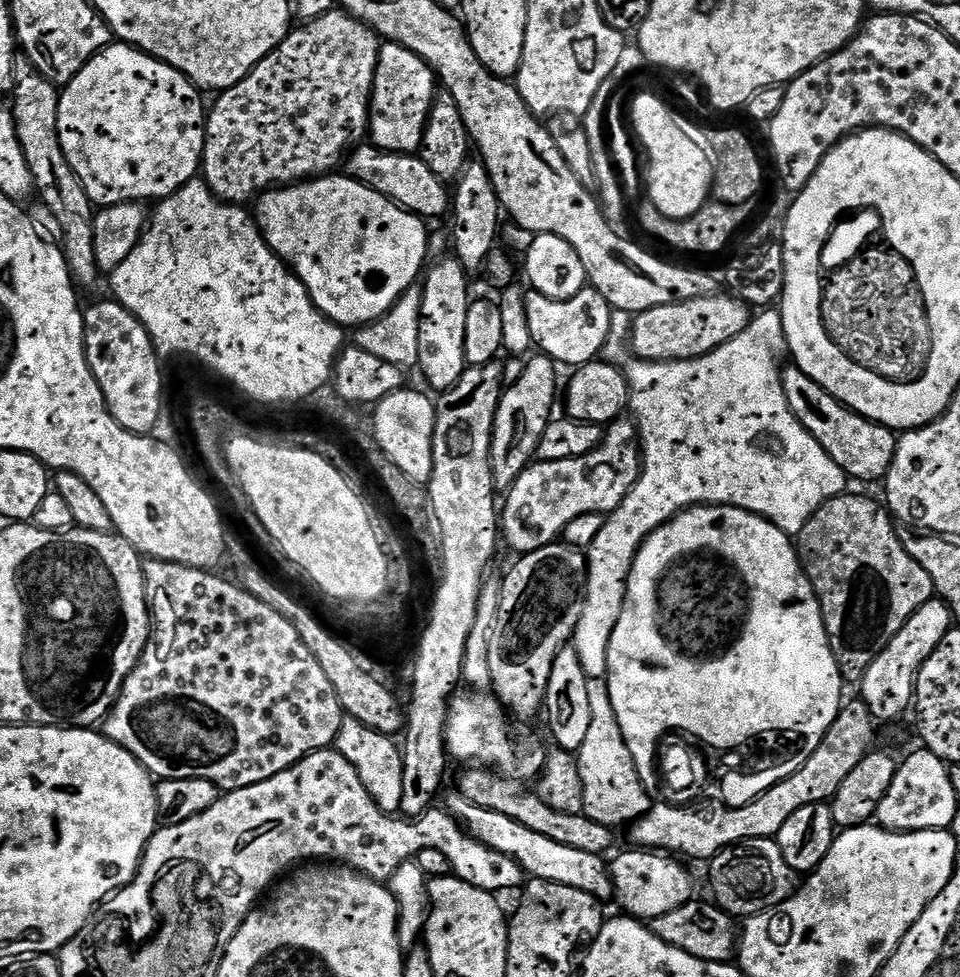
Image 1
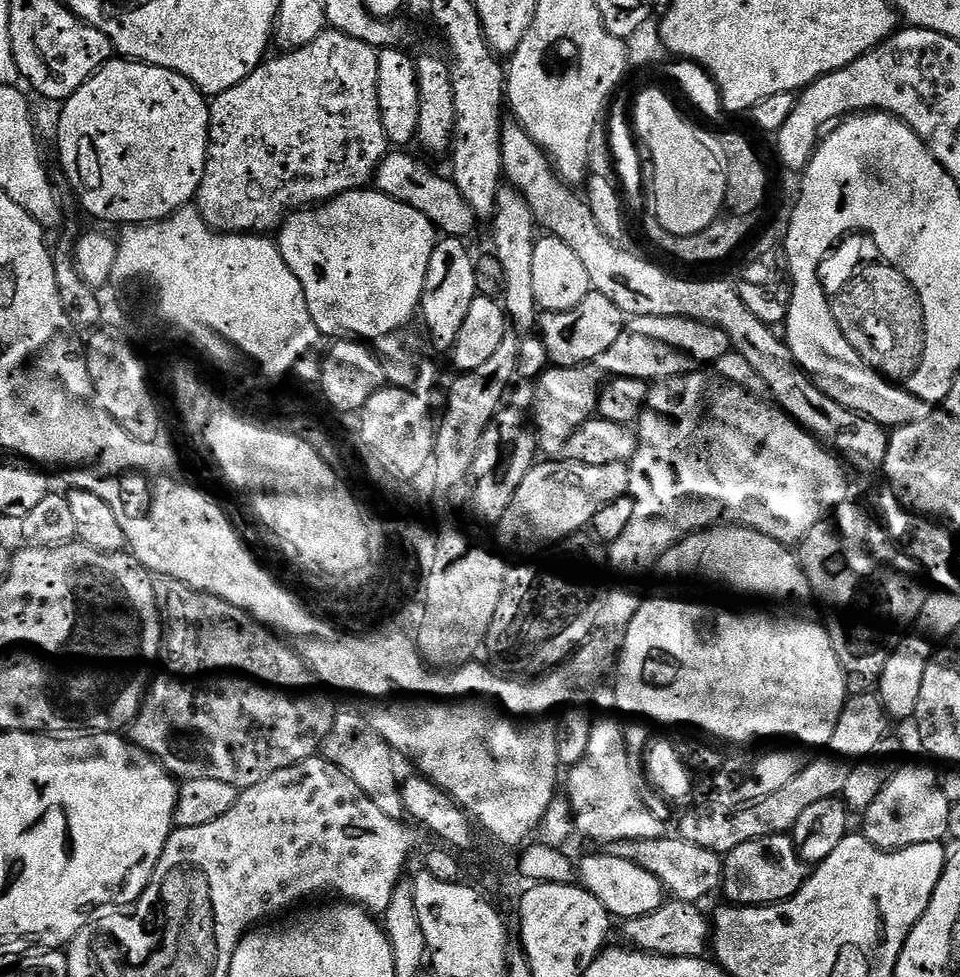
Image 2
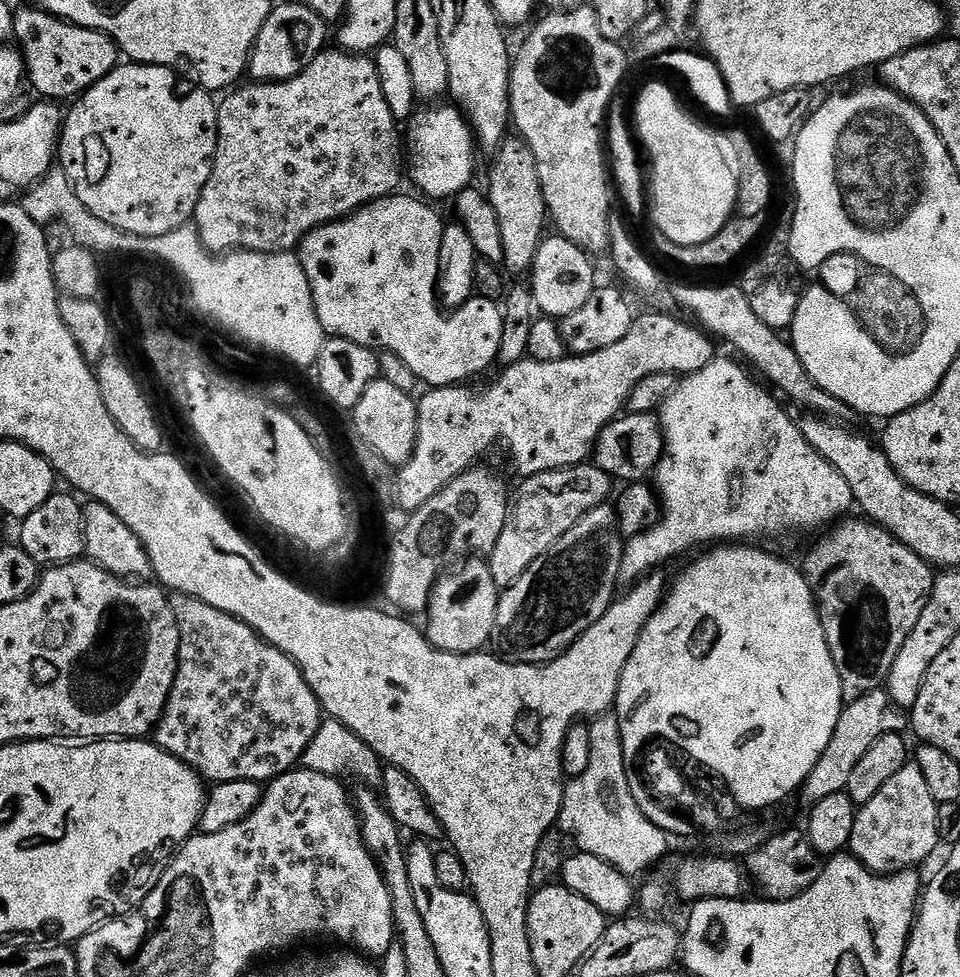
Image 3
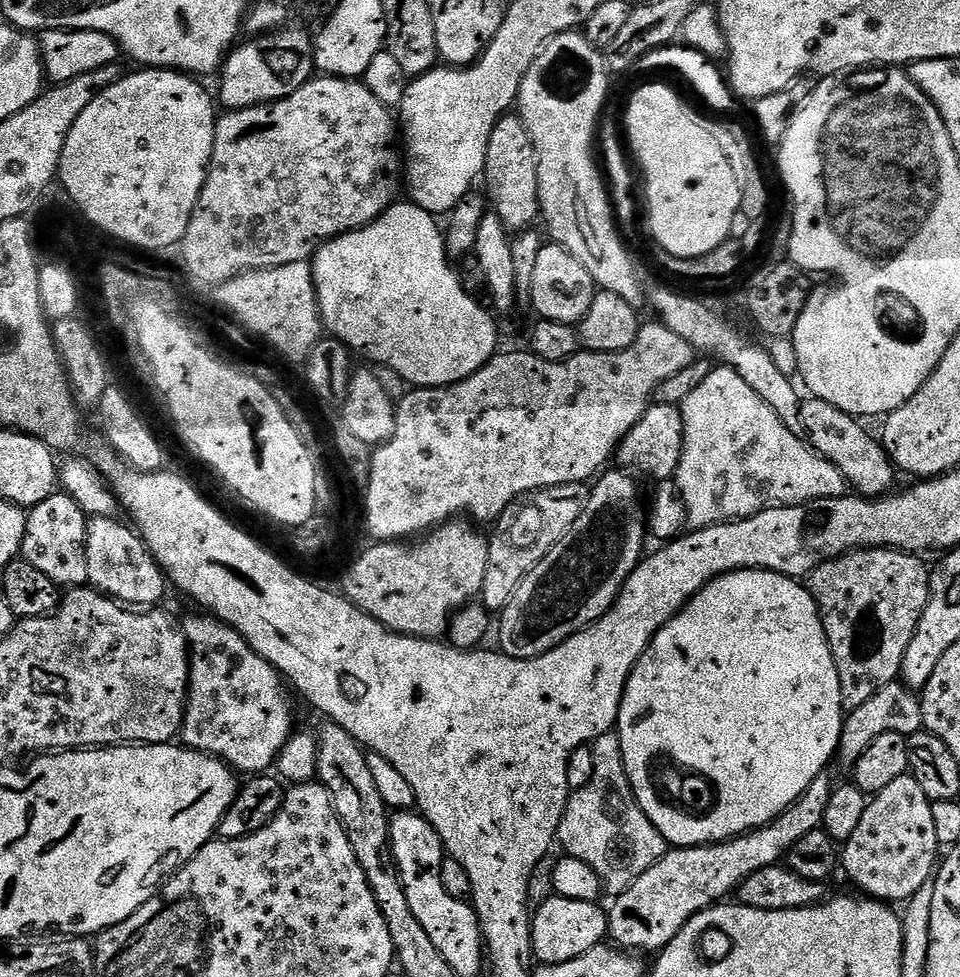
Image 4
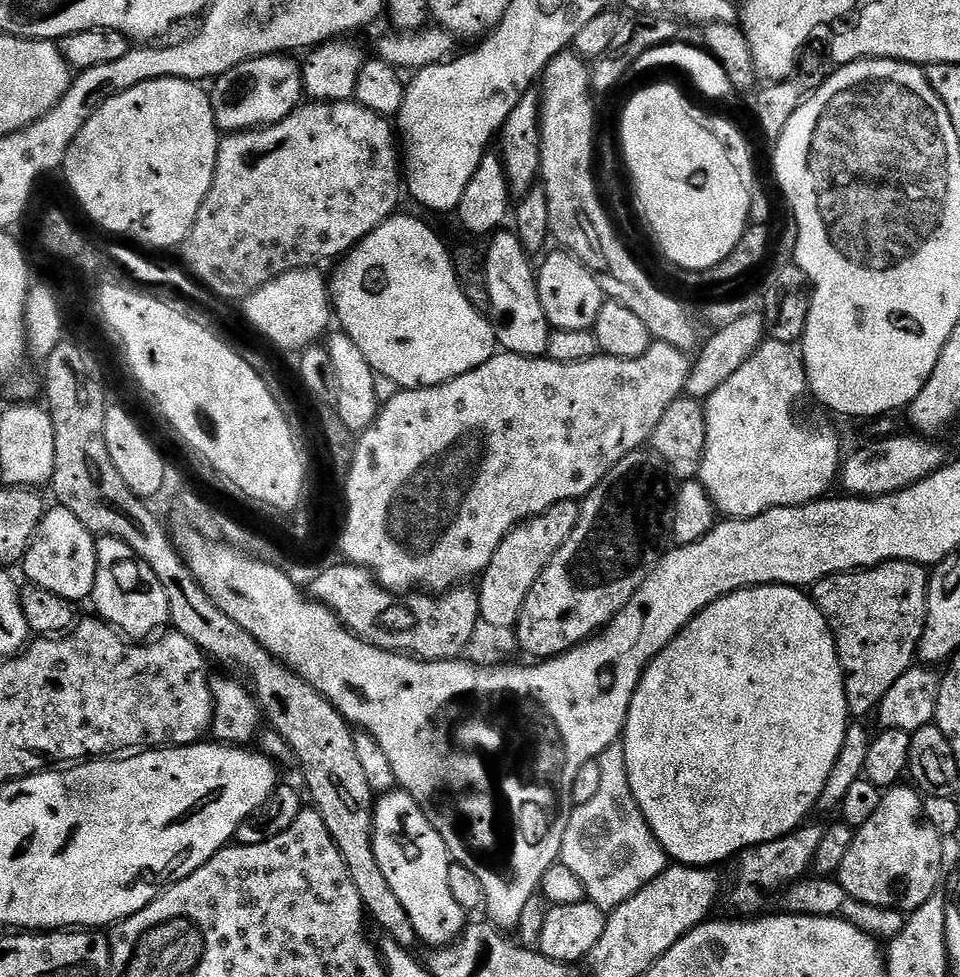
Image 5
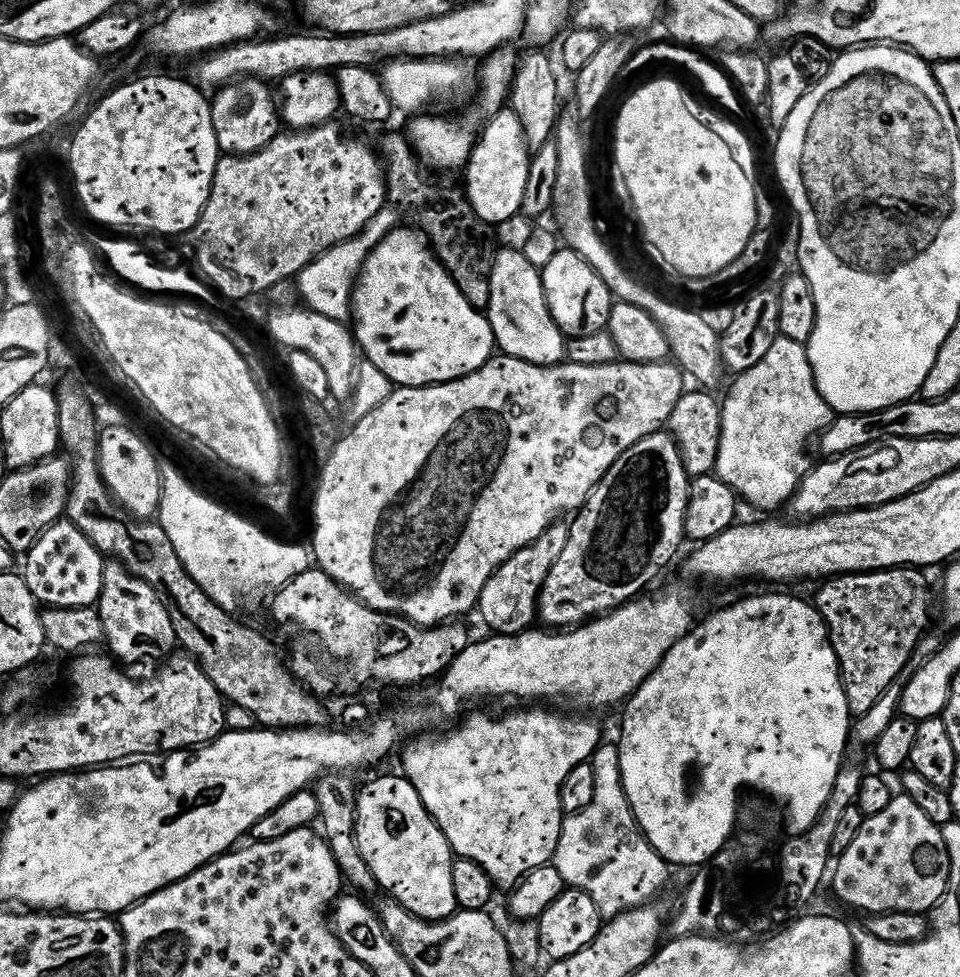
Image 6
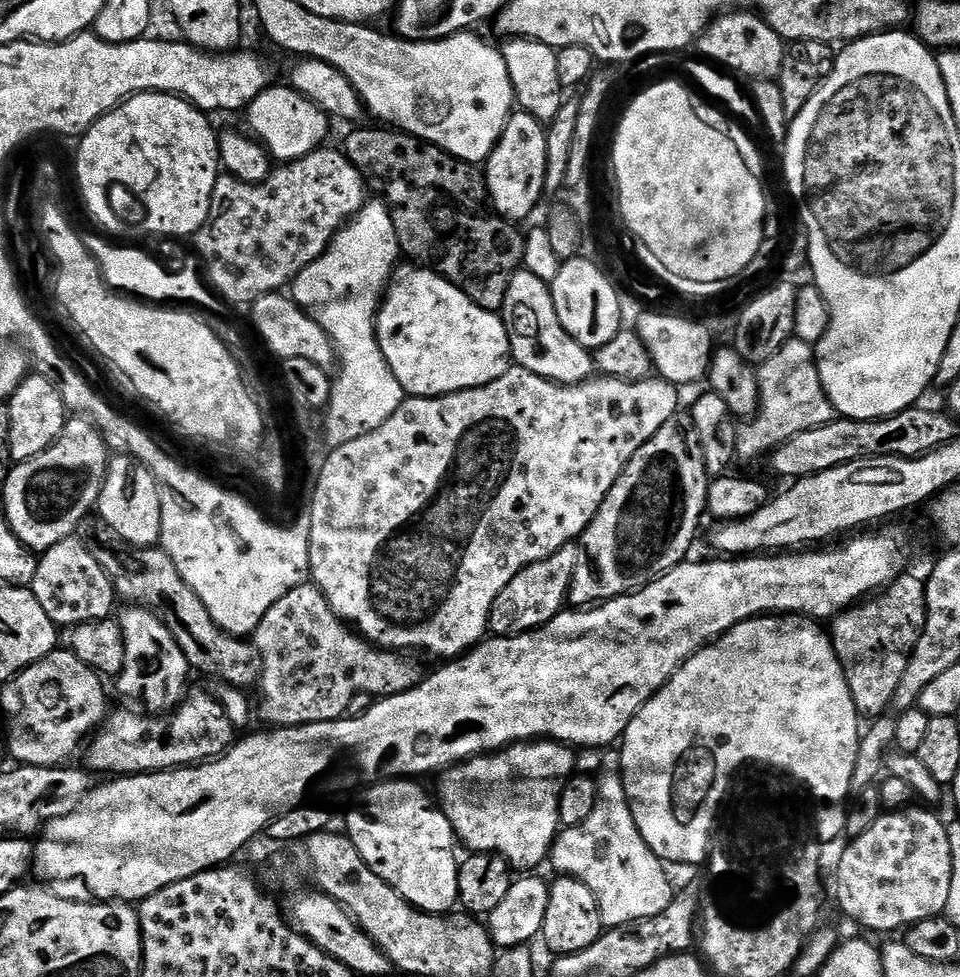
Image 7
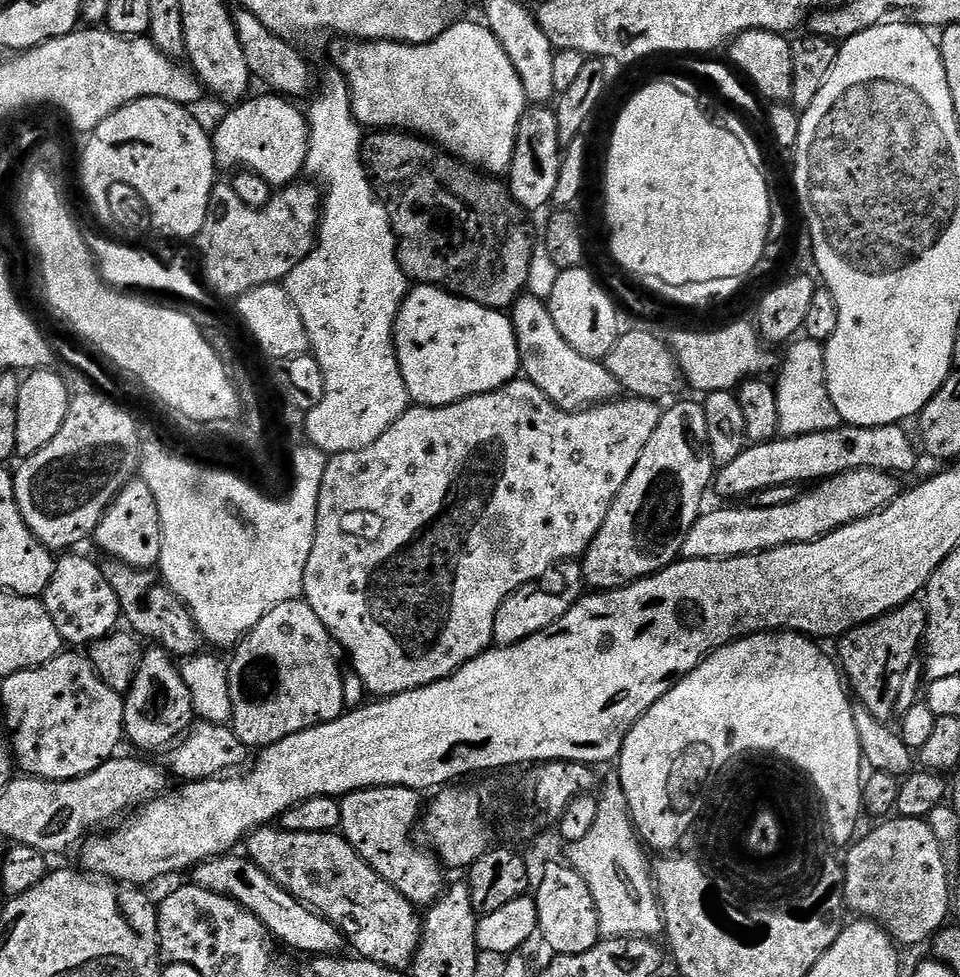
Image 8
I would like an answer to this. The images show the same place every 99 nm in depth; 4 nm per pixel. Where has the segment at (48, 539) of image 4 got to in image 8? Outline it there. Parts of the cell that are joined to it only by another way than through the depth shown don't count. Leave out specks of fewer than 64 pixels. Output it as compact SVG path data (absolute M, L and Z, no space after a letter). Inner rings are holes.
M64 554L57 559L56 569L50 578L50 586L46 586L42 603L54 626L58 626L58 634L64 639L65 645L91 646L117 631L119 624L116 623L122 620L120 603L110 582L106 582L103 567L84 556L72 555L76 554Z

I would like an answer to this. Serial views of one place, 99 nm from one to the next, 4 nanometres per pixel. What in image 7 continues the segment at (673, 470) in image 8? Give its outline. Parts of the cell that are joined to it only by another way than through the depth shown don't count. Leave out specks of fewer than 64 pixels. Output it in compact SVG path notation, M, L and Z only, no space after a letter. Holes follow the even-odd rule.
M691 415L671 416L666 426L662 426L662 430L658 430L658 434L654 434L654 438L650 438L650 442L646 442L642 450L630 458L630 462L626 462L626 470L618 474L618 482L610 486L610 494L606 494L602 506L598 506L598 514L594 514L590 526L586 526L580 535L578 562L568 587L567 603L583 610L603 604L605 600L628 596L639 588L645 588L659 576L666 575L671 568L685 563L689 559L688 551L696 540L700 519L706 516L709 483L704 451Z

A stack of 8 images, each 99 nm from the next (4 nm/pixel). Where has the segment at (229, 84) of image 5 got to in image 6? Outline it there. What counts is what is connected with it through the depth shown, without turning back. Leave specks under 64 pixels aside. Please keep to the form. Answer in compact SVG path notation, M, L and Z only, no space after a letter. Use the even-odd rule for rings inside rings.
M237 82L211 97L212 121L218 146L225 156L253 156L282 132L278 96L264 82Z

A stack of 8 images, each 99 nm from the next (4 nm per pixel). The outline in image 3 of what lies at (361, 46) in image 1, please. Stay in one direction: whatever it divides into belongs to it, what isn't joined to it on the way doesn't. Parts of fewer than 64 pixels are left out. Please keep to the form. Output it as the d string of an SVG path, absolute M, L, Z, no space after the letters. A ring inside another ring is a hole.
M325 50L316 55L310 66L289 80L275 82L248 82L245 88L237 87L229 91L219 101L216 113L216 156L212 159L210 178L200 195L196 207L194 227L200 235L204 247L213 254L227 254L233 250L241 252L292 252L299 249L304 236L324 224L332 224L351 216L359 208L365 208L384 196L393 195L400 184L400 168L405 167L406 156L402 151L402 132L398 129L398 121L386 106L386 94L382 94L382 86L378 78L375 59L364 54L353 54L343 50Z

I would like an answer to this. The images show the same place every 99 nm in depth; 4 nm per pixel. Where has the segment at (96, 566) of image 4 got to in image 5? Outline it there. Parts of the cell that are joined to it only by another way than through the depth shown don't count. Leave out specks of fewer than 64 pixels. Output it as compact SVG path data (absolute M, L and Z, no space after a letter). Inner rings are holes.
M113 536L97 539L96 557L98 570L90 597L90 604L96 607L95 615L136 642L147 641L153 634L159 633L171 621L172 615L170 598L166 598L166 589L162 587L162 582L158 582L158 574L154 574L154 570L150 570L150 566L146 566L146 562L142 562L130 546L126 546L126 542Z

